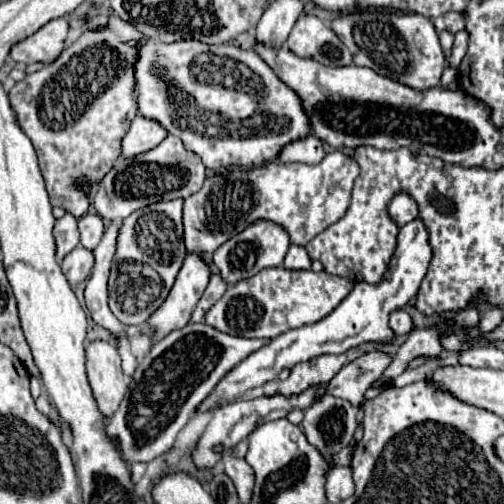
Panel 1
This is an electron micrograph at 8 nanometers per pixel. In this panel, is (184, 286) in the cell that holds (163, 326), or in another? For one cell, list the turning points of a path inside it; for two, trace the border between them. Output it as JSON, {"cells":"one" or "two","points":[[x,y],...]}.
{"cells":"one","points":[[175,306]]}

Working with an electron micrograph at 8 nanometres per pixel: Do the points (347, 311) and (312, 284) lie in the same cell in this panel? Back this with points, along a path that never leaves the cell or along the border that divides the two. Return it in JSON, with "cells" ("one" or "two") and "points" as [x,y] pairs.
{"cells":"two","points":[[285,332],[294,328],[315,324],[320,322],[322,318],[326,318],[350,294],[354,289],[355,283]]}

